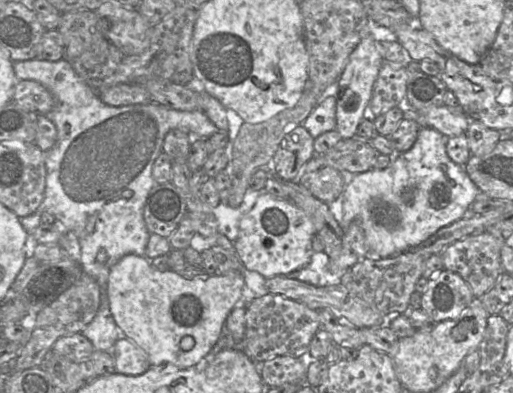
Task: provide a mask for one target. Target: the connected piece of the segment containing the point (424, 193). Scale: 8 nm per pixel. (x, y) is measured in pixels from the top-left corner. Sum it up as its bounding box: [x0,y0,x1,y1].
[327,126,481,258]

